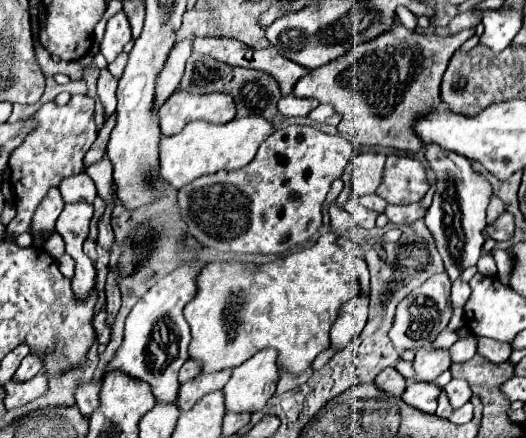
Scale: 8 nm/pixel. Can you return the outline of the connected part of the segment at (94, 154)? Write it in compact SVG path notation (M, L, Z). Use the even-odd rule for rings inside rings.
M112 113L112 115L106 119L104 127L98 131L98 139L96 139L96 141L92 143L92 147L86 151L86 155L84 155L84 171L86 171L88 165L92 165L92 163L96 163L96 161L100 161L100 159L106 157L106 147L108 147L108 139L110 139L112 127L116 127L116 113Z

